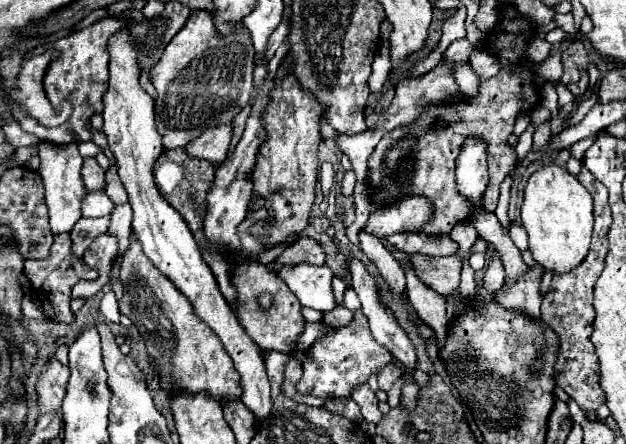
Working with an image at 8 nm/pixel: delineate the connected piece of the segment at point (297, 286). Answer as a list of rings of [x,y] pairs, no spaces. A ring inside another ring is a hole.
[[[297,264],[297,266],[283,266],[279,270],[279,278],[285,280],[289,290],[297,296],[301,306],[331,312],[337,304],[333,298],[333,272],[323,266],[313,264]]]

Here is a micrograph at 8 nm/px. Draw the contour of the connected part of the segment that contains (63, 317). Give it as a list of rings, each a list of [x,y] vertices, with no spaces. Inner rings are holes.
[[[59,234],[55,238],[55,244],[51,246],[51,252],[47,258],[43,260],[33,260],[33,262],[25,262],[25,276],[29,278],[35,294],[39,294],[37,298],[41,300],[43,306],[43,314],[47,320],[51,322],[63,322],[63,324],[73,324],[75,316],[69,308],[69,300],[71,300],[71,288],[79,282],[79,280],[97,280],[99,272],[89,268],[83,258],[77,258],[71,252],[71,238],[69,234]]]

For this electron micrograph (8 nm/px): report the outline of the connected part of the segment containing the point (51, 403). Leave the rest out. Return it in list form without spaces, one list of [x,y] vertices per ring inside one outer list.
[[[51,358],[37,384],[41,414],[61,408],[61,402],[65,396],[65,386],[67,386],[67,376],[69,376],[69,368],[63,366],[57,358]]]

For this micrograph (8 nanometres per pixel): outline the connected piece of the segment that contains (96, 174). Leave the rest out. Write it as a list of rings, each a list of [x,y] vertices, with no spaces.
[[[85,158],[83,168],[81,168],[81,176],[83,176],[87,190],[103,190],[105,188],[105,172],[97,164],[95,158]]]

